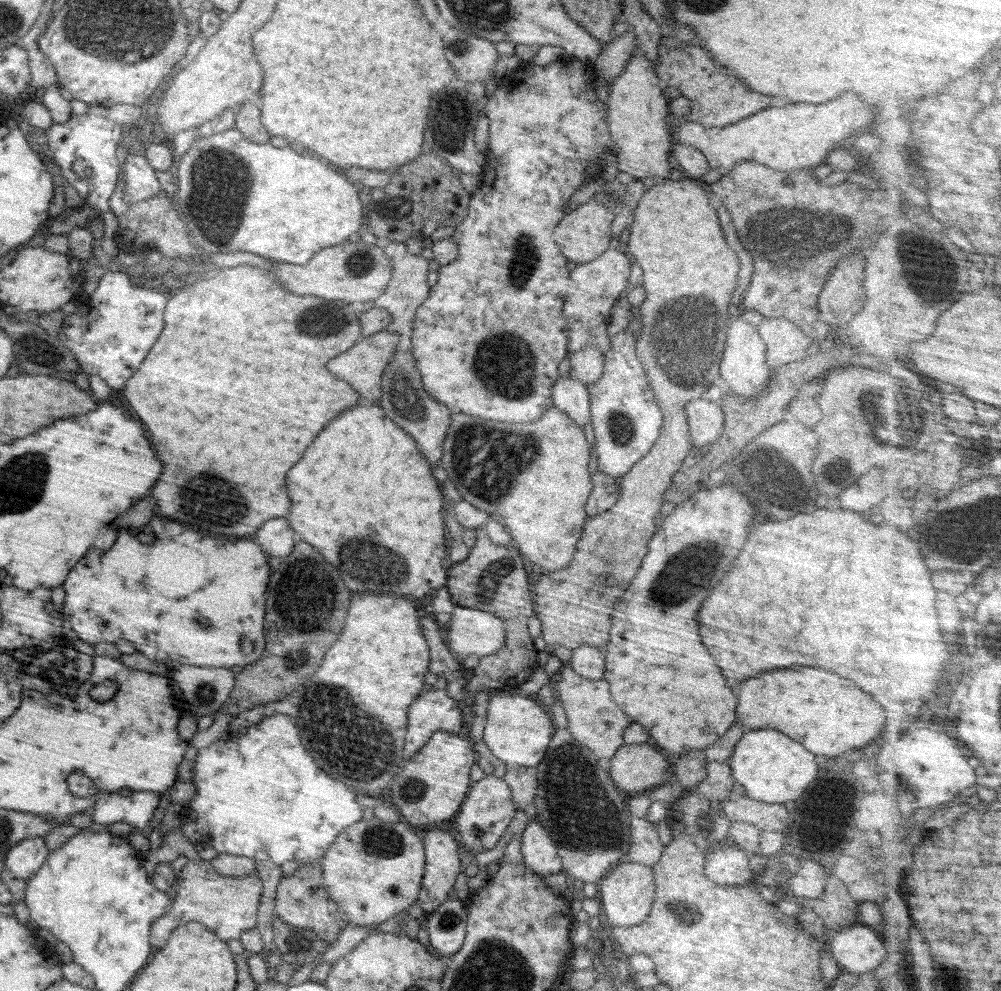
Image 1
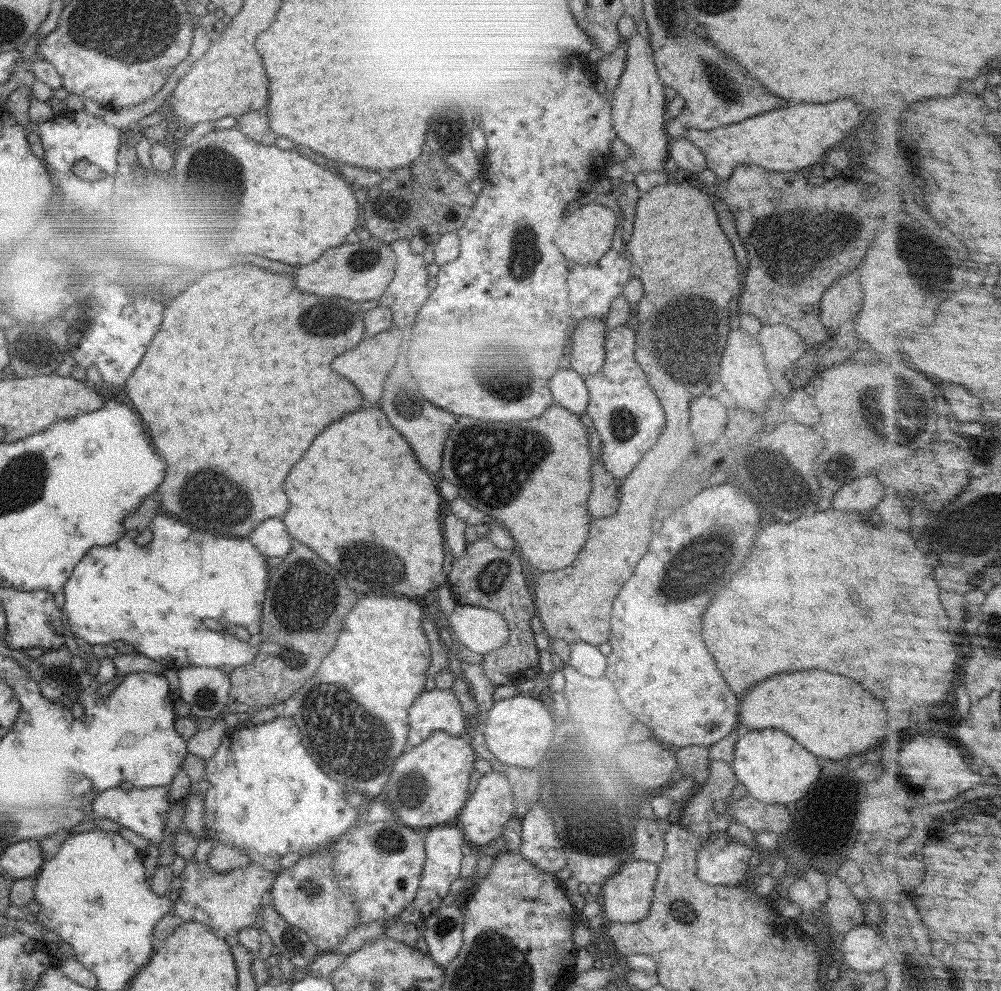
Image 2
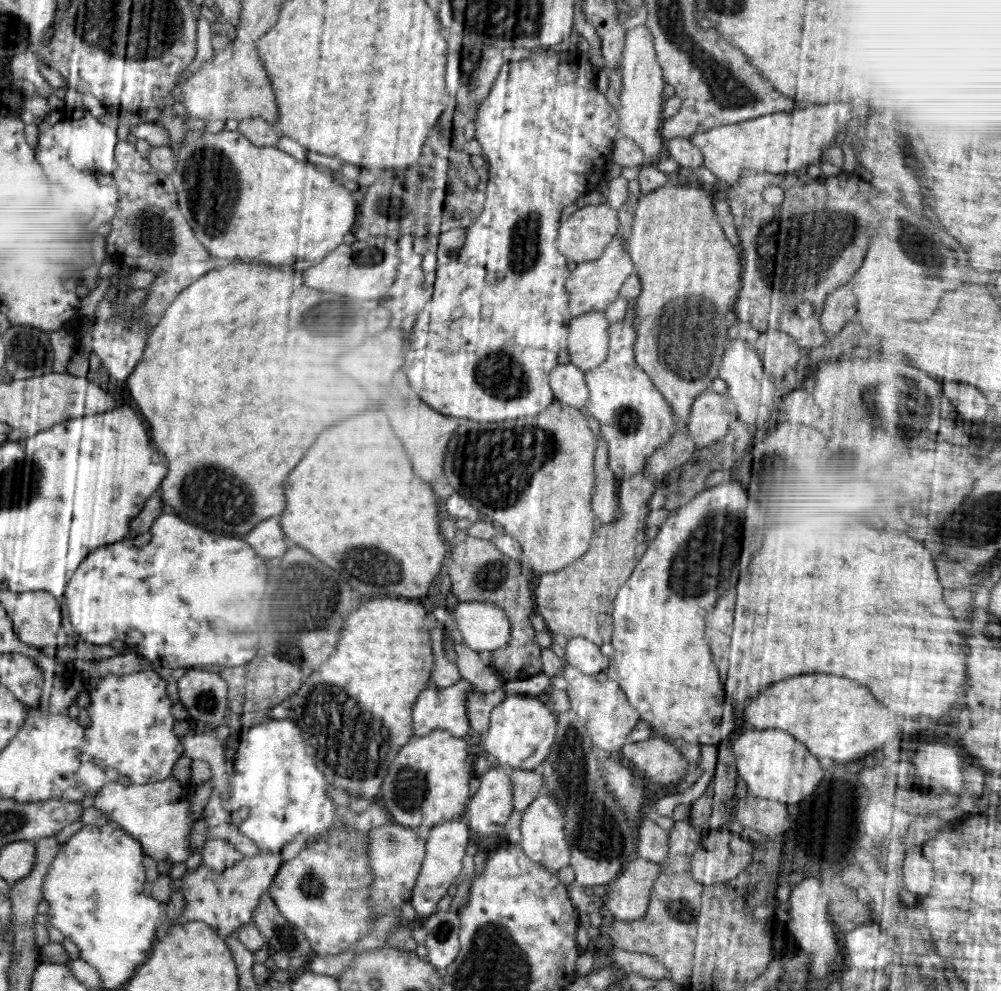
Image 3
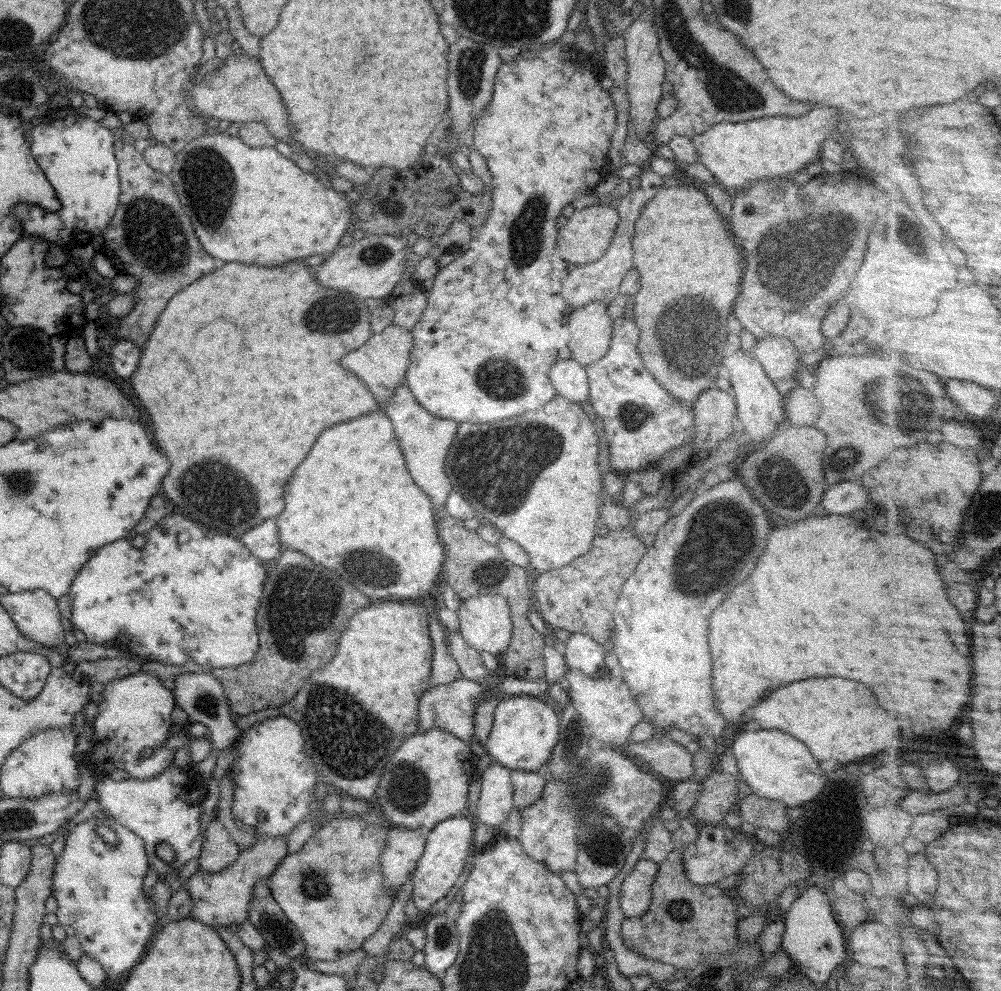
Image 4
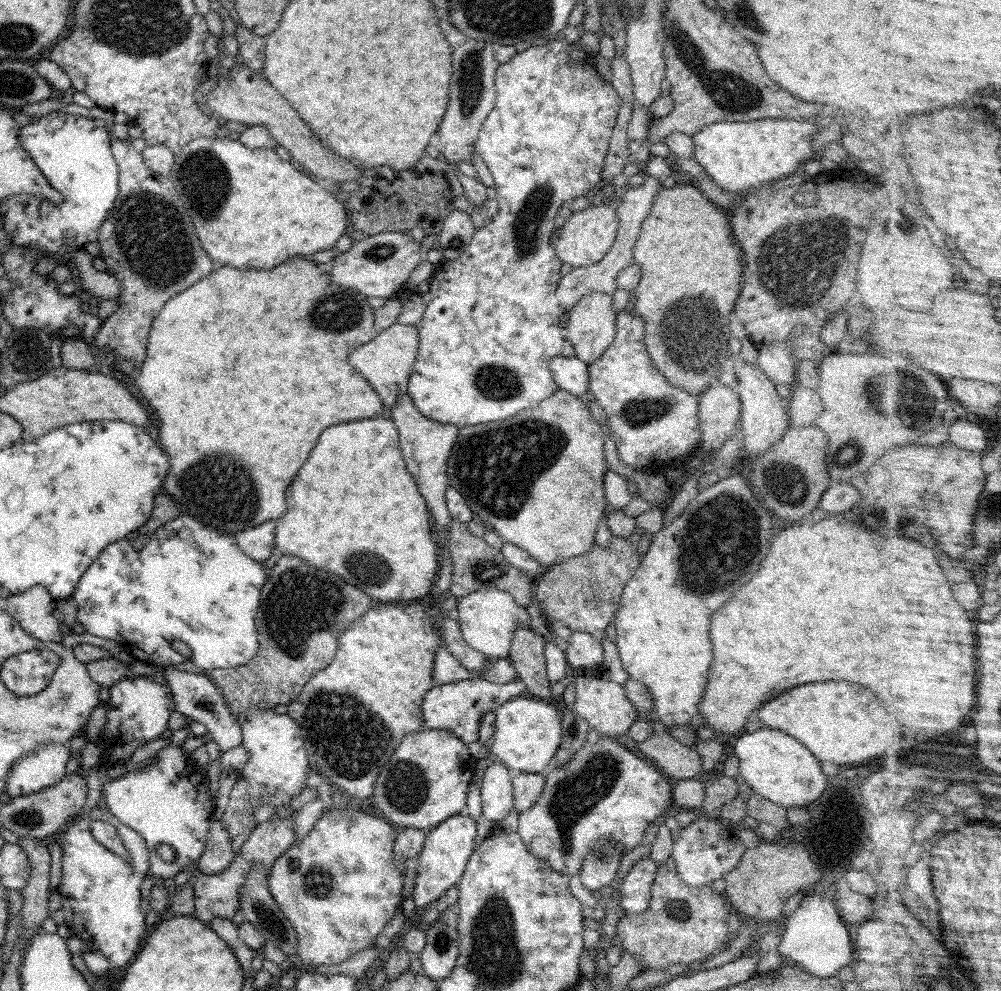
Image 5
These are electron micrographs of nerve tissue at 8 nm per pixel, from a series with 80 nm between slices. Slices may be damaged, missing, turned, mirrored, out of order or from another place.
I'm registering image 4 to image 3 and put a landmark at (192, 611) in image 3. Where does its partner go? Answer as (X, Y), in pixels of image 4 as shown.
(192, 611)

